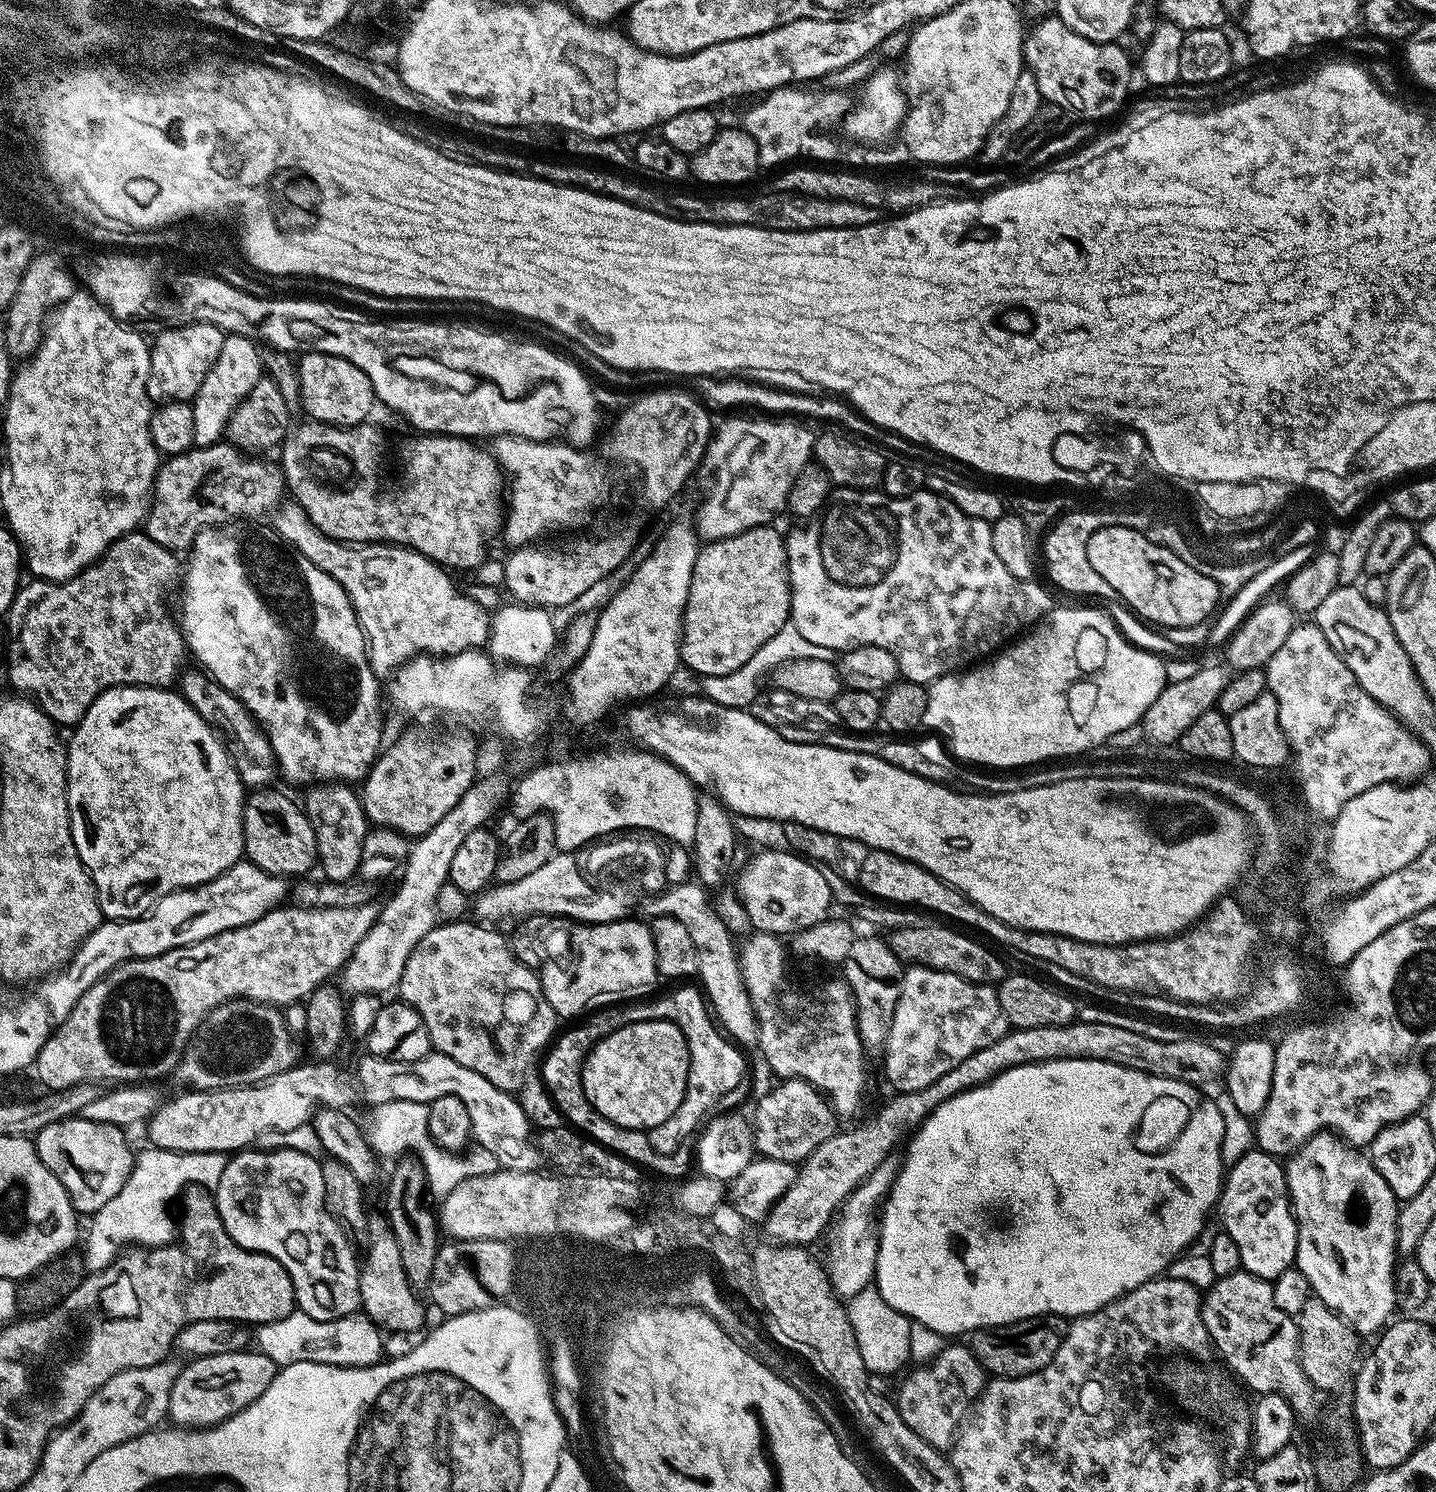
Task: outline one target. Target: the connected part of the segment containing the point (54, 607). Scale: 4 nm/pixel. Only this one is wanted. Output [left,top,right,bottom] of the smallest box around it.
[6,530,186,726]

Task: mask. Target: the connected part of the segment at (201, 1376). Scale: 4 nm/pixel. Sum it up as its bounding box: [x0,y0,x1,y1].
[168,1348,278,1428]

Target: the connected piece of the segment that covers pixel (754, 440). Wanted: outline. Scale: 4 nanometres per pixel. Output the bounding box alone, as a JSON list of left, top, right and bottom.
[694,416,813,541]

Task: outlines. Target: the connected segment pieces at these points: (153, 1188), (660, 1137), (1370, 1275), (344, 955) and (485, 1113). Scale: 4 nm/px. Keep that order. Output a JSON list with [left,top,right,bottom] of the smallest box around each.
[[82,1146,228,1273],[638,986,748,1154],[1284,1130,1398,1337],[34,902,380,1092],[356,1050,541,1172]]

